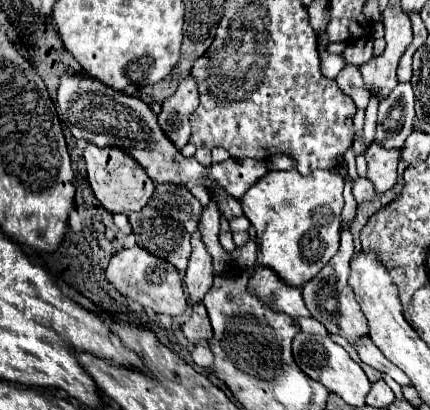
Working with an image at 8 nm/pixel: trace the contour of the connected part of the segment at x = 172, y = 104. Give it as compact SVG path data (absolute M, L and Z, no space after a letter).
M189 74L185 76L185 80L181 80L177 92L163 102L163 112L159 114L161 128L173 140L173 144L177 144L177 148L183 148L189 142L189 116L195 112L197 106L197 82Z

